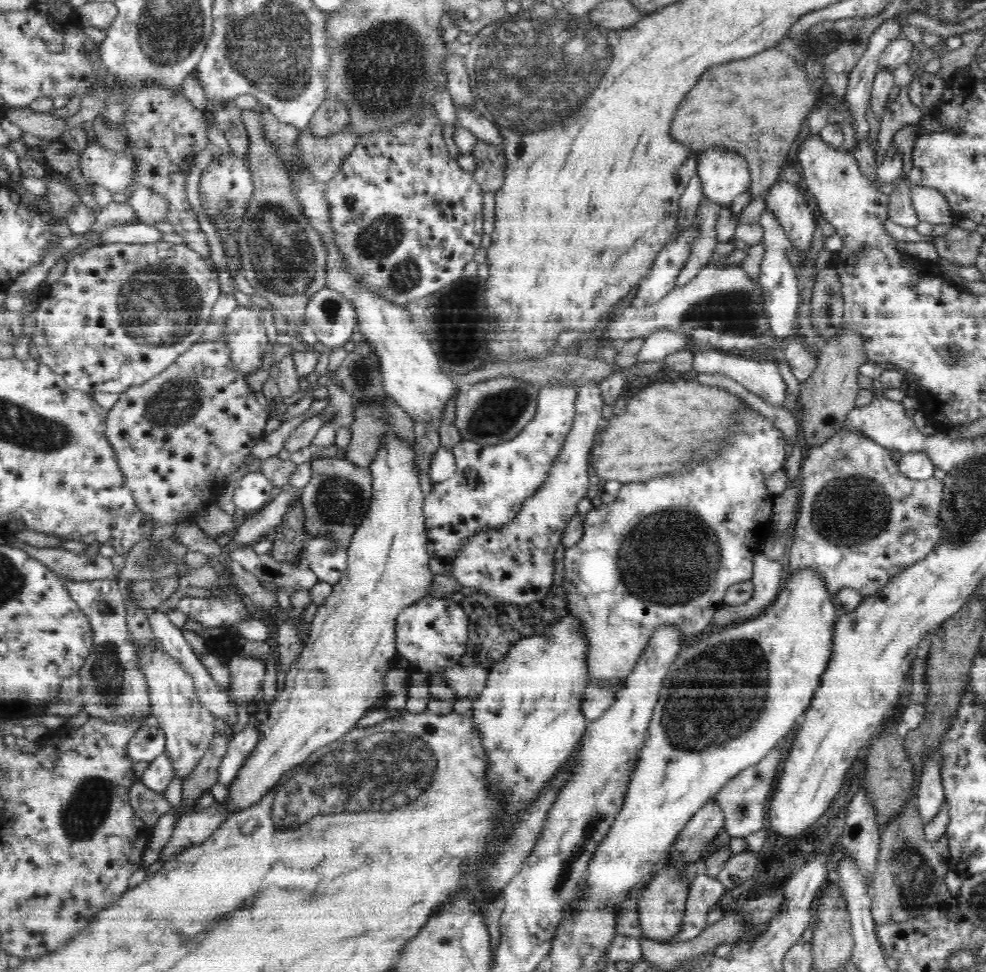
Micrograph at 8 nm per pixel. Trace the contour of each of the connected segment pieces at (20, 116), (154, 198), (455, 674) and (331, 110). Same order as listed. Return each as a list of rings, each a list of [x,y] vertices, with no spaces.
[[[29,107],[8,110],[4,117],[19,126],[24,133],[44,140],[54,140],[70,128],[64,119],[55,118],[50,113],[34,112]]]
[[[136,187],[127,202],[134,209],[138,221],[154,225],[167,220],[167,202],[149,188]]]
[[[462,666],[440,668],[448,688],[452,689],[455,698],[468,698],[474,701],[485,687],[488,668],[483,666]]]
[[[326,100],[310,120],[309,129],[314,136],[326,138],[340,132],[342,128],[347,128],[349,122],[344,107],[340,107],[334,100]]]

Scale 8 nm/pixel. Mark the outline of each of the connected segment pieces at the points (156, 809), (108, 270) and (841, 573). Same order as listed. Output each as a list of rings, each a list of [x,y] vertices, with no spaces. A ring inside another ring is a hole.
[[[141,780],[132,783],[128,802],[134,809],[134,815],[150,818],[150,824],[156,824],[158,818],[171,809],[164,795],[148,788]]]
[[[162,240],[154,244],[112,242],[92,246],[82,254],[76,254],[76,256],[72,254],[62,276],[55,283],[49,285],[48,289],[41,292],[37,300],[38,308],[33,315],[36,319],[33,343],[41,362],[49,366],[56,374],[62,375],[70,388],[90,394],[95,392],[120,394],[128,387],[142,384],[149,381],[153,376],[164,372],[182,352],[186,352],[190,346],[194,346],[198,341],[202,341],[202,334],[206,334],[206,330],[210,330],[210,322],[214,322],[214,310],[218,310],[218,295],[220,293],[219,282],[209,264],[185,244],[170,244]]]
[[[842,429],[821,446],[814,446],[814,449],[808,450],[808,457],[802,462],[799,478],[802,497],[799,498],[797,520],[790,540],[790,548],[786,554],[789,558],[788,570],[790,573],[798,572],[798,570],[815,570],[821,576],[822,581],[826,583],[826,591],[830,593],[831,598],[844,589],[854,589],[854,591],[860,592],[863,599],[880,594],[892,582],[892,578],[905,572],[911,565],[914,565],[914,562],[922,561],[922,558],[928,557],[933,552],[934,546],[937,546],[938,542],[943,538],[942,523],[939,522],[939,506],[942,498],[941,480],[936,480],[933,477],[916,481],[903,476],[899,472],[897,462],[892,459],[891,453],[892,450],[885,446],[880,446],[858,430]]]

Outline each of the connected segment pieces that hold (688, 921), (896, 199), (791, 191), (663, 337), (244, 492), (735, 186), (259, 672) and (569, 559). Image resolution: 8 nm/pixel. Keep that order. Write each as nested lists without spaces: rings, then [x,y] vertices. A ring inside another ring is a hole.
[[[700,870],[690,886],[681,932],[676,934],[672,943],[694,940],[702,934],[708,924],[708,908],[722,898],[726,889],[717,878],[708,877],[704,870]]]
[[[908,178],[895,184],[895,189],[889,194],[887,213],[892,222],[906,228],[915,228],[920,220],[913,207],[910,184]]]
[[[778,181],[765,196],[765,209],[773,212],[798,251],[806,251],[810,247],[816,230],[816,220],[808,208],[806,195],[802,185]]]
[[[656,330],[644,339],[643,346],[636,352],[640,363],[662,361],[670,353],[690,347],[691,339],[679,332]]]
[[[259,471],[250,472],[234,490],[233,502],[246,513],[260,511],[272,498],[272,483]]]
[[[712,148],[698,155],[697,172],[705,198],[718,206],[730,207],[738,194],[750,186],[751,171],[747,160],[729,149]]]
[[[234,654],[229,664],[229,696],[235,704],[248,706],[262,688],[265,664],[259,658],[242,658]]]
[[[762,415],[762,422],[758,426],[754,426],[754,430],[750,430],[750,438],[742,438],[742,442],[738,442],[738,446],[734,446],[734,450],[730,450],[730,455],[722,458],[722,462],[718,462],[718,466],[706,466],[706,470],[698,470],[698,474],[694,474],[694,478],[680,478],[680,476],[686,476],[686,473],[671,474],[670,477],[666,477],[678,478],[678,482],[622,484],[620,492],[616,496],[616,501],[608,504],[602,503],[596,507],[596,510],[592,509],[592,512],[584,520],[584,531],[581,539],[575,545],[566,549],[564,582],[562,582],[562,588],[566,593],[567,610],[573,618],[577,618],[578,625],[581,625],[583,638],[586,640],[586,645],[589,646],[585,662],[590,681],[592,678],[597,680],[602,689],[614,688],[617,694],[625,686],[626,678],[634,670],[636,662],[640,660],[640,656],[644,654],[648,642],[660,626],[676,626],[682,634],[682,642],[688,642],[696,634],[705,632],[704,628],[711,624],[711,620],[718,610],[720,602],[723,602],[730,584],[737,585],[740,582],[751,580],[753,576],[753,558],[761,552],[770,536],[770,532],[774,530],[772,516],[773,501],[776,496],[766,489],[766,478],[772,473],[788,467],[789,454],[790,447],[786,444],[783,434],[776,429],[772,421]]]

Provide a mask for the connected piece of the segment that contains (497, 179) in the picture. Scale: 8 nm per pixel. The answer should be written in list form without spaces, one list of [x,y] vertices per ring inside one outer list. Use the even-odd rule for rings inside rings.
[[[478,140],[472,156],[476,161],[476,170],[474,170],[473,175],[481,189],[485,193],[495,193],[500,190],[505,179],[504,149],[500,150],[493,144]]]

